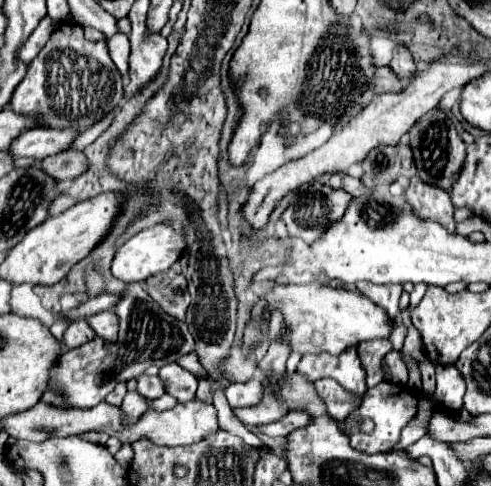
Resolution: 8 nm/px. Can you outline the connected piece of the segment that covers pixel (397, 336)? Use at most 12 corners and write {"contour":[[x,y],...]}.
{"contour":[[398,324],[389,338],[393,350],[401,350],[406,327]]}

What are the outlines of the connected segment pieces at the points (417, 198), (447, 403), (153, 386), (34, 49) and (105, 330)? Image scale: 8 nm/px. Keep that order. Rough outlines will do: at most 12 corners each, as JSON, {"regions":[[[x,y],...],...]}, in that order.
{"regions":[[[413,177],[405,199],[417,215],[455,231],[447,191]],[[435,365],[433,399],[459,413],[465,381],[455,365]],[[141,375],[137,391],[147,401],[165,393],[159,377]],[[43,17],[31,37],[17,51],[17,59],[29,63],[45,47],[57,23]],[[101,311],[85,319],[89,327],[115,341],[117,315],[113,311]]]}

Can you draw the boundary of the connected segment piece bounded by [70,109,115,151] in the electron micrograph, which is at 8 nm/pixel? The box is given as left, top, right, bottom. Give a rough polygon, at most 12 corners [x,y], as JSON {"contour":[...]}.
{"contour":[[115,109],[82,132],[70,149],[83,151],[111,125]]}

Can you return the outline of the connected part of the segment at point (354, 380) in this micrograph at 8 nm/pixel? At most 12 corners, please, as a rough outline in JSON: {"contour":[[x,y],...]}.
{"contour":[[357,347],[341,355],[305,355],[307,381],[335,379],[359,403],[367,391]]}

